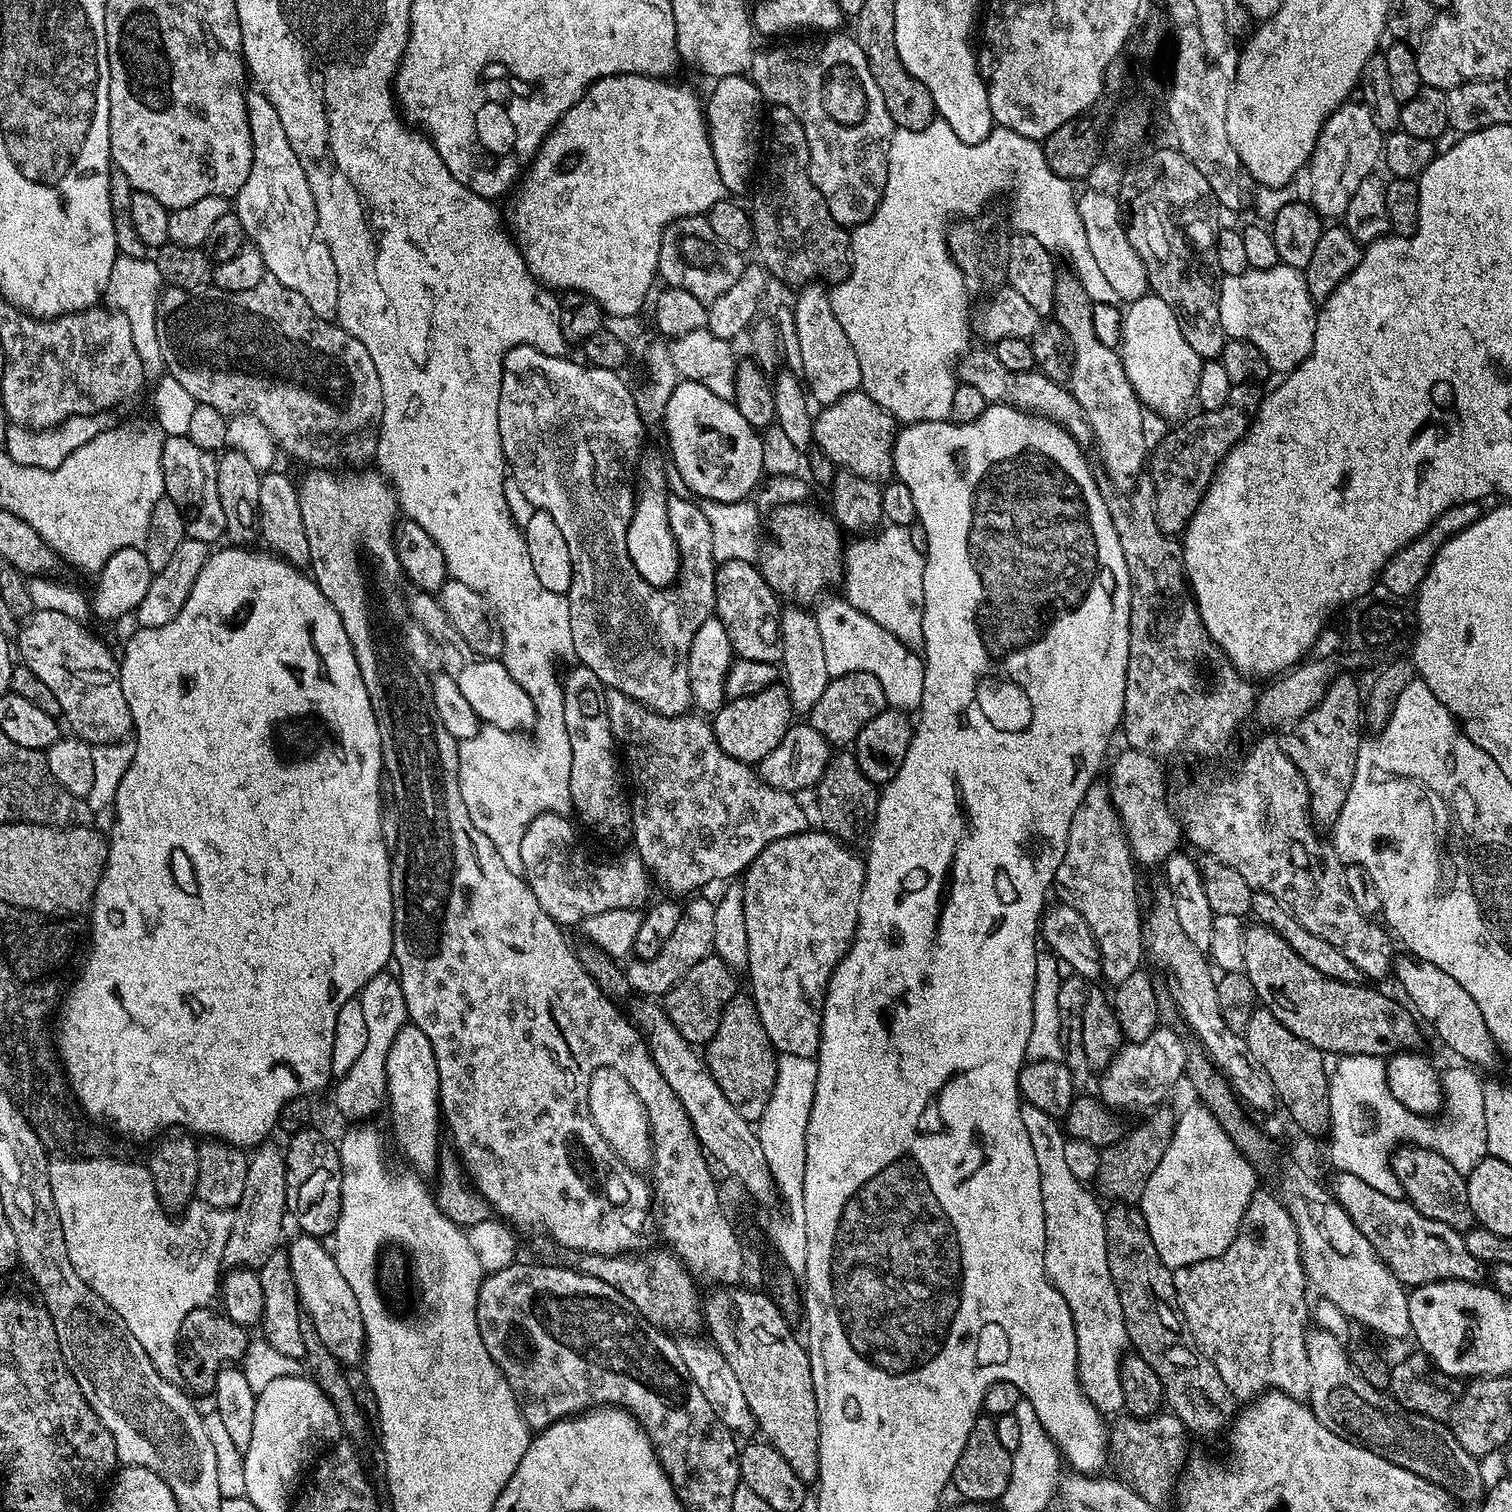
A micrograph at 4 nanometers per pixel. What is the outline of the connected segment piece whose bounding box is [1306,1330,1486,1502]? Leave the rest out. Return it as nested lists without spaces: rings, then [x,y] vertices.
[[[1312,1330],[1308,1333],[1306,1350],[1310,1358],[1310,1390],[1306,1400],[1318,1422],[1322,1422],[1326,1430],[1334,1430],[1334,1434],[1354,1440],[1364,1448],[1380,1453],[1390,1462],[1394,1462],[1394,1466],[1402,1466],[1402,1470],[1410,1470],[1410,1474],[1418,1474],[1426,1478],[1426,1482],[1434,1482],[1457,1501],[1479,1501],[1486,1488],[1486,1483],[1484,1484],[1483,1478],[1480,1477],[1481,1461],[1462,1450],[1462,1446],[1458,1446],[1458,1438],[1454,1438],[1452,1429],[1443,1419],[1407,1412],[1385,1389],[1370,1386],[1370,1382],[1366,1382],[1366,1378],[1362,1378],[1362,1374],[1358,1374],[1358,1370],[1352,1365],[1349,1353],[1346,1348],[1344,1352],[1340,1340],[1341,1337],[1334,1332]]]

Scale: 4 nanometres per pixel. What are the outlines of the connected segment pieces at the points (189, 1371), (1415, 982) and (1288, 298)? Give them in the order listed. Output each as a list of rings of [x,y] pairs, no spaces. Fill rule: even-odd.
[[[212,1306],[190,1310],[190,1314],[186,1314],[180,1327],[178,1341],[178,1348],[182,1353],[180,1371],[183,1383],[193,1393],[212,1394],[215,1390],[217,1374],[223,1366],[235,1365],[244,1359],[249,1341],[249,1329],[225,1316],[223,1311]]]
[[[1411,954],[1403,955],[1395,957],[1394,977],[1400,983],[1401,990],[1408,995],[1407,1003],[1414,1009],[1415,1015],[1436,1031],[1437,1038],[1454,1055],[1464,1059],[1461,1061],[1472,1066],[1494,1063],[1498,1057],[1496,1040],[1486,1026],[1486,1018],[1482,1018],[1482,1010],[1478,1010],[1478,1002],[1474,1002],[1474,998],[1470,998],[1470,994],[1466,994],[1454,978],[1450,978],[1450,974],[1438,970],[1438,966]]]
[[[1279,262],[1273,263],[1273,265],[1273,268],[1253,267],[1242,273],[1241,276],[1224,276],[1221,279],[1220,288],[1218,287],[1220,317],[1225,337],[1245,340],[1258,346],[1258,350],[1262,350],[1273,373],[1287,374],[1294,371],[1312,352],[1318,304],[1308,293],[1304,273],[1301,269],[1291,268]]]

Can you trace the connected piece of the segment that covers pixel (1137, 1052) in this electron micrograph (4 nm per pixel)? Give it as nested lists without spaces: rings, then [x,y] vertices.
[[[1167,1026],[1157,1028],[1154,1034],[1150,1034],[1150,1038],[1146,1038],[1142,1042],[1125,1043],[1099,1073],[1099,1099],[1106,1107],[1117,1113],[1140,1112],[1143,1108],[1155,1109],[1163,1101],[1160,1099],[1167,1094],[1168,1087],[1179,1076],[1181,1079],[1185,1075],[1189,1055],[1189,1049],[1184,1049],[1183,1038],[1174,1029],[1167,1028]]]

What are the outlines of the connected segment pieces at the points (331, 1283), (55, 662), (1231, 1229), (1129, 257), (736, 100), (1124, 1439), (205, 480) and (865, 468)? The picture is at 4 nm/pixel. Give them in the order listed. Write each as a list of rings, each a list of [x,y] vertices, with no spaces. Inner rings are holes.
[[[300,1234],[297,1237],[292,1245],[287,1245],[286,1251],[303,1311],[314,1318],[314,1326],[322,1342],[329,1348],[330,1354],[340,1360],[341,1365],[359,1365],[364,1358],[364,1323],[362,1310],[358,1310],[358,1298],[354,1298],[354,1290],[350,1290],[350,1282],[342,1278],[335,1255],[329,1249],[327,1252],[315,1236]]]
[[[35,609],[32,615],[27,617],[28,624],[19,629],[18,641],[20,640],[19,659],[58,698],[60,716],[66,721],[73,733],[79,739],[87,740],[89,744],[117,744],[121,740],[129,739],[133,731],[132,715],[130,706],[126,706],[126,694],[122,694],[122,682],[120,681],[120,666],[117,657],[112,657],[112,652],[92,632],[84,629],[85,625],[74,618],[66,618],[66,614],[58,614],[58,610]]]
[[[1196,1108],[1179,1113],[1170,1146],[1138,1202],[1158,1258],[1173,1270],[1222,1255],[1234,1242],[1254,1191],[1253,1161],[1236,1147],[1209,1108]]]
[[[1080,192],[1076,197],[1078,214],[1082,218],[1082,226],[1086,226],[1086,239],[1090,251],[1094,254],[1094,262],[1102,269],[1106,282],[1110,282],[1114,294],[1118,294],[1121,302],[1131,302],[1150,292],[1148,275],[1142,258],[1130,246],[1127,227],[1122,219],[1119,199],[1108,192]]]
[[[747,75],[722,77],[712,85],[714,86],[708,100],[706,96],[706,119],[710,150],[714,150],[714,163],[718,166],[718,178],[722,178],[725,193],[736,194],[732,192],[744,191],[747,193],[748,183],[751,182],[755,172],[757,175],[758,161],[762,156],[762,133],[766,128],[766,101],[756,83]]]
[[[1161,1410],[1147,1420],[1120,1419],[1124,1420],[1118,1421],[1116,1425],[1113,1423],[1108,1434],[1111,1463],[1116,1463],[1116,1468],[1121,1473],[1116,1472],[1131,1484],[1137,1494],[1146,1498],[1150,1506],[1157,1510],[1163,1509],[1163,1504],[1173,1499],[1180,1474],[1189,1459],[1189,1433],[1171,1410]]]
[[[188,435],[167,437],[162,446],[164,494],[172,499],[174,506],[178,506],[178,514],[182,514],[185,537],[209,546],[215,545],[215,540],[223,541],[228,531],[226,513],[222,511],[222,501],[218,498],[217,459],[217,453],[194,446]]]
[[[857,390],[821,407],[813,419],[813,441],[833,461],[837,469],[853,472],[867,480],[884,482],[893,475],[892,455],[896,445],[898,421],[874,398]]]

